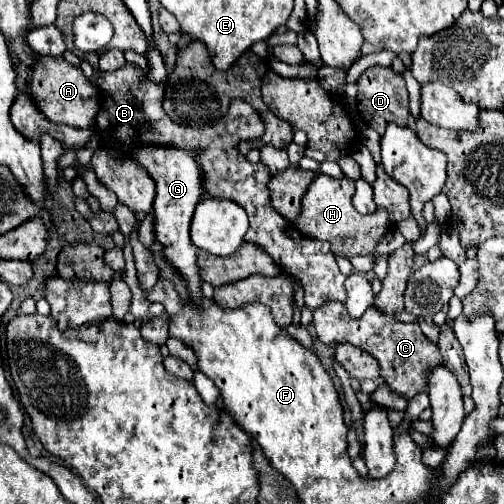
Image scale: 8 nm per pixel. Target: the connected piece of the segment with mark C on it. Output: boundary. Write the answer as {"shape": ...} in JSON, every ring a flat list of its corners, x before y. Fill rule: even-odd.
{"shape":[[328,302,314,310,314,326,318,340,324,344,352,344,362,350,366,350,370,356,374,356,380,364,380,376,390,386,390,390,406,400,412,400,416,394,426,390,424,382,424,370,440,366,440,350,438,346,430,344,426,336,420,330,418,320,416,322,398,322,392,316,384,316,378,308,368,308,364,316,358,320,348,316,348,310,342,302]]}

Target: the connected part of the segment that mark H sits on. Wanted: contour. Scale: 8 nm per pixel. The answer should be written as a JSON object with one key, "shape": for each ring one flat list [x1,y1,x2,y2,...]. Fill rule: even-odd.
{"shape":[[318,174,314,178,314,182,308,186,308,192,304,194,300,216,294,222,296,228,300,232,308,234,310,238,328,240,332,244,334,256,352,258,358,254,372,254,378,244,378,238,390,230,388,214,386,214,386,210,380,208,380,210,376,210,376,214,364,216,354,208,352,196,354,196,354,180,350,180,350,178,336,180,332,176]]}

